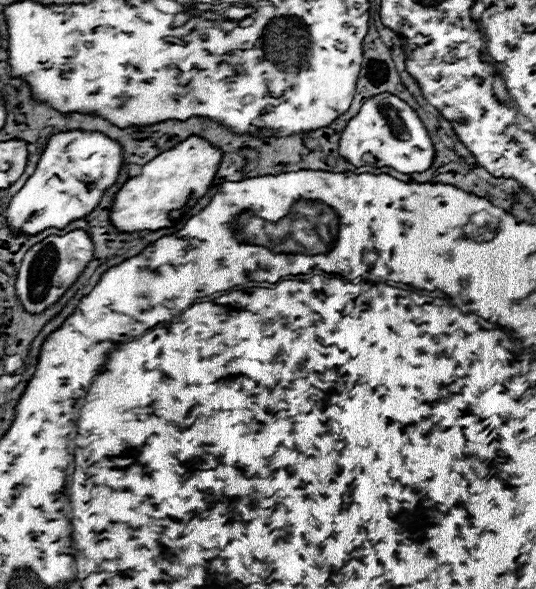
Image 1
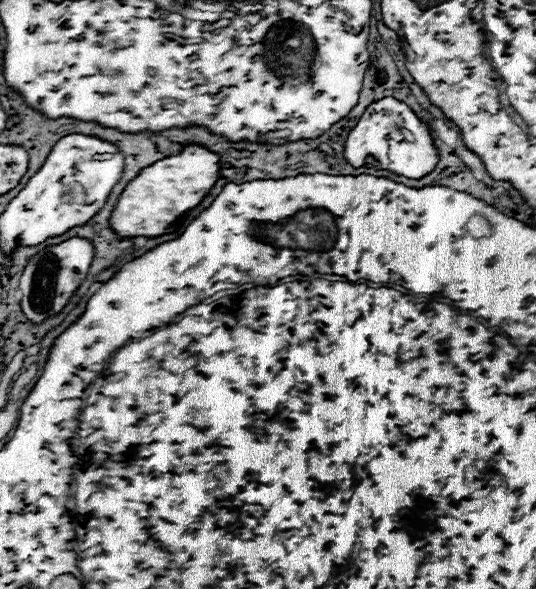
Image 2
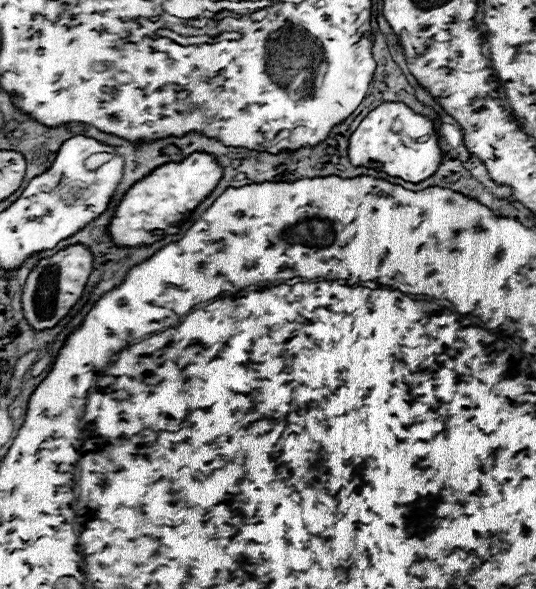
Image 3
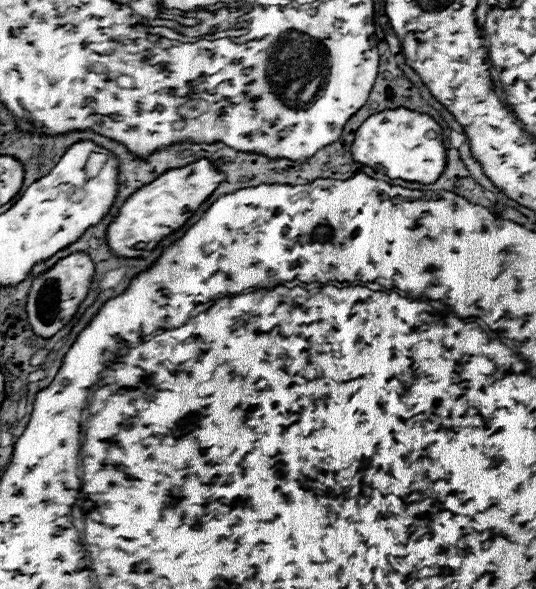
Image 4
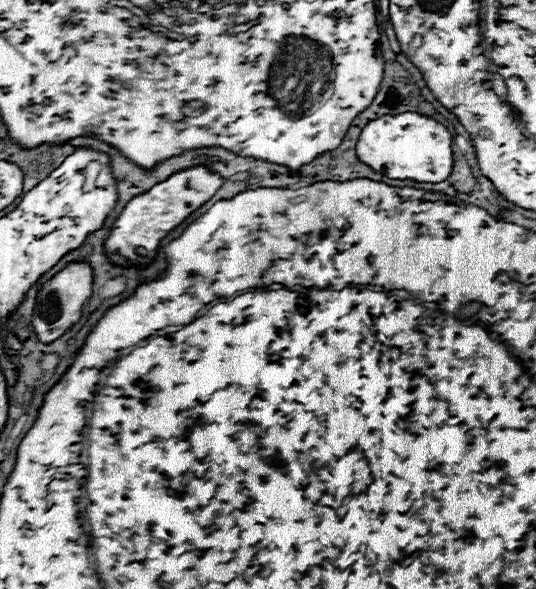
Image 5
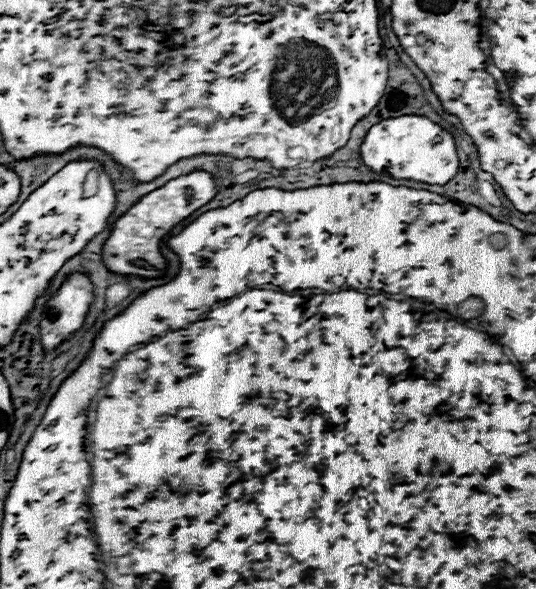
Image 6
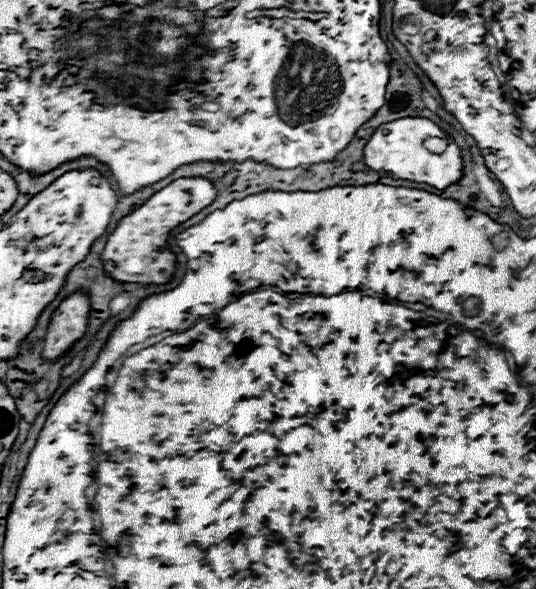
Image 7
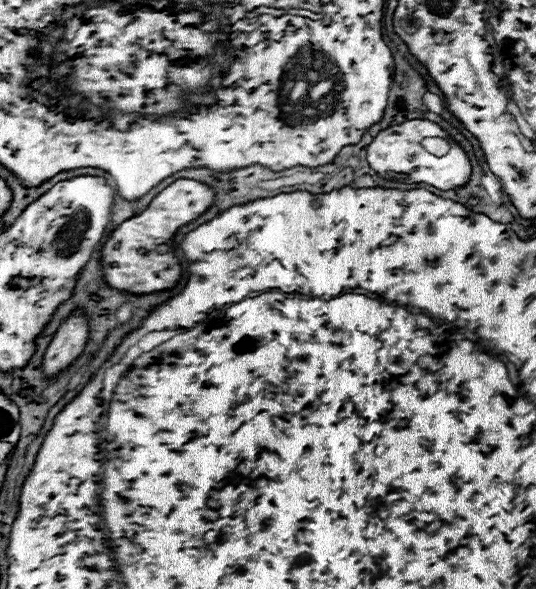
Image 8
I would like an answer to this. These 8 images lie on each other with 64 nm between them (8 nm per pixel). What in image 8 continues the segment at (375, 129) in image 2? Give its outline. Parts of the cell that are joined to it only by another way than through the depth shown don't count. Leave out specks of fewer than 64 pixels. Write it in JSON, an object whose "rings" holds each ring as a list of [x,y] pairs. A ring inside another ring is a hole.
{"rings":[[[406,120],[402,124],[396,124],[396,126],[390,126],[390,128],[378,132],[378,136],[366,148],[366,162],[382,178],[402,180],[408,184],[424,182],[438,190],[452,190],[452,188],[466,184],[470,178],[470,172],[472,172],[466,152],[438,124],[434,124],[430,120]],[[434,136],[450,140],[450,150],[442,158],[428,154],[420,144],[424,138],[434,138]]]}

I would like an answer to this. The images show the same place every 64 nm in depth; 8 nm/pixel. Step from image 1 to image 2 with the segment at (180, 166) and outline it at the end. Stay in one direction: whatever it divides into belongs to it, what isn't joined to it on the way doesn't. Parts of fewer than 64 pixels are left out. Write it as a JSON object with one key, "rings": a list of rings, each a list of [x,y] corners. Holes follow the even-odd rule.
{"rings":[[[188,144],[182,152],[178,152],[176,156],[168,156],[162,158],[158,162],[154,162],[150,168],[144,168],[134,180],[130,180],[130,184],[126,184],[124,192],[118,198],[118,204],[112,210],[110,216],[110,228],[120,236],[120,238],[136,238],[136,236],[160,236],[166,232],[174,232],[176,224],[174,220],[190,210],[196,208],[202,198],[210,192],[210,188],[216,184],[216,180],[220,178],[220,156],[216,152],[210,152],[208,148],[202,148],[200,144]]]}

